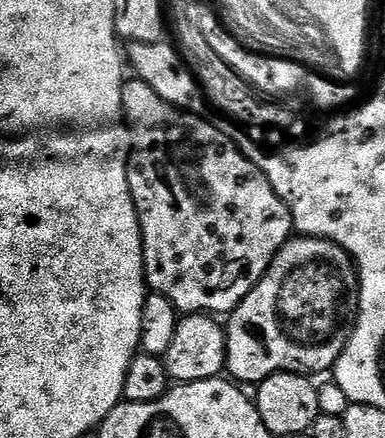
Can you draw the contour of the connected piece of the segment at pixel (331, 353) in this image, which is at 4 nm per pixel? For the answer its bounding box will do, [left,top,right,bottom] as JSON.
[226,236,358,382]

